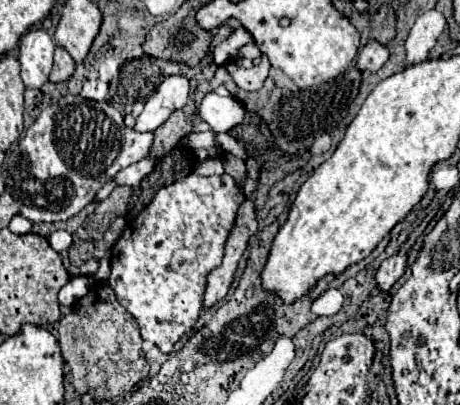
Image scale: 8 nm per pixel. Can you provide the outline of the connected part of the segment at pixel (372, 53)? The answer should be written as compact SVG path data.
M368 41L366 47L360 51L358 55L358 61L356 61L356 67L364 73L376 73L388 59L388 49L376 41Z

